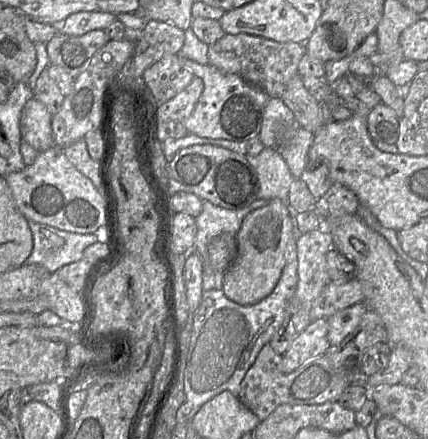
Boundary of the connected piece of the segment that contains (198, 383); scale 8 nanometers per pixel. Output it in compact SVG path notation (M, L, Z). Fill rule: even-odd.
M296 229L291 234L285 250L285 266L280 279L272 293L260 302L250 306L242 306L228 299L222 289L203 292L200 306L193 314L192 335L188 352L187 354L183 354L181 363L186 402L192 405L189 414L189 423L206 402L221 392L230 391L234 396L238 397L241 382L247 371L254 364L263 346L271 341L272 337L281 327L286 315L287 306L296 291L298 283L297 239L299 235L302 234L299 234Z

